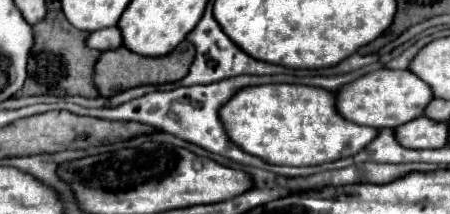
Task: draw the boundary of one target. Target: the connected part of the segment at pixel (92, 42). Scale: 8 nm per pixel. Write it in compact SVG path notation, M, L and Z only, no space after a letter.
M107 27L107 31L95 31L87 37L87 47L97 51L107 51L121 47L121 31L119 27Z

